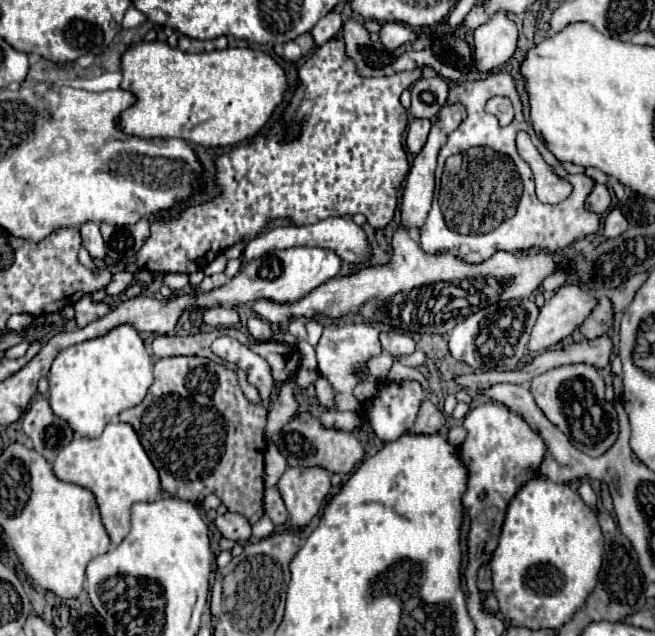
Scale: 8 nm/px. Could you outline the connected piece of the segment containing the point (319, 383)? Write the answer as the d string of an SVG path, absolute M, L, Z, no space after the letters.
M321 376L315 380L315 396L321 402L321 406L333 408L333 390L331 390L329 382L325 378L321 378Z

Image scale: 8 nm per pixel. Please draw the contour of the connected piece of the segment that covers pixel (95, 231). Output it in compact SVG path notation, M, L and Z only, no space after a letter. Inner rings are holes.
M85 222L81 226L81 238L83 238L83 246L87 248L87 252L89 252L89 256L93 260L105 258L107 250L105 250L105 244L103 244L103 238L101 238L97 222Z

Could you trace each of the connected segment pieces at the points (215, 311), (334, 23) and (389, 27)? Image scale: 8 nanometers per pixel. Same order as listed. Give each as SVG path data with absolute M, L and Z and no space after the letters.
M213 306L205 310L203 322L213 328L229 328L239 322L239 314L233 306Z
M333 10L333 12L325 14L325 16L315 24L315 28L313 28L315 44L321 46L323 42L331 40L331 38L339 32L339 28L341 28L341 16L339 16L339 12Z
M385 22L381 24L381 30L379 30L379 38L383 42L385 48L389 50L395 50L399 48L403 42L409 42L413 38L417 38L407 26L399 24L399 22Z

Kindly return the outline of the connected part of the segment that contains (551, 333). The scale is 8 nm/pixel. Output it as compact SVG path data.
M577 284L561 286L541 308L539 318L533 326L529 350L543 352L569 336L595 308L595 298L591 298Z

